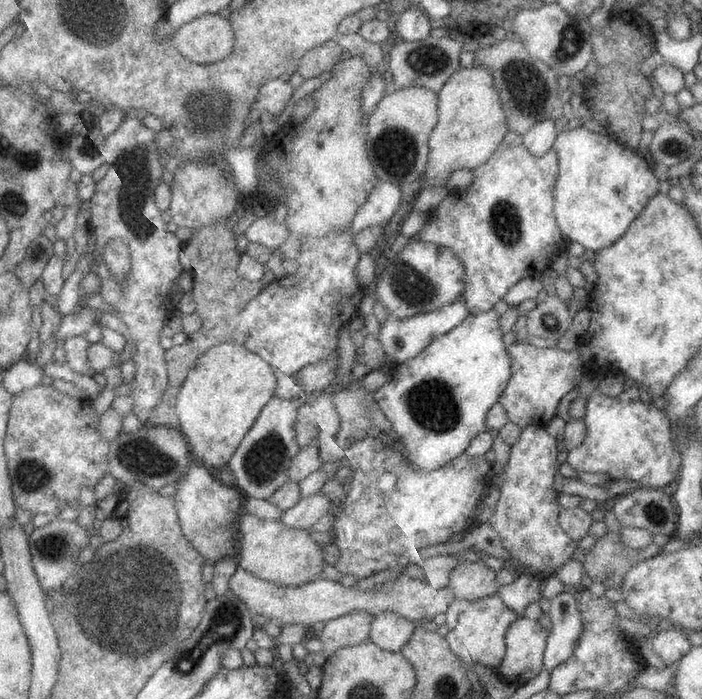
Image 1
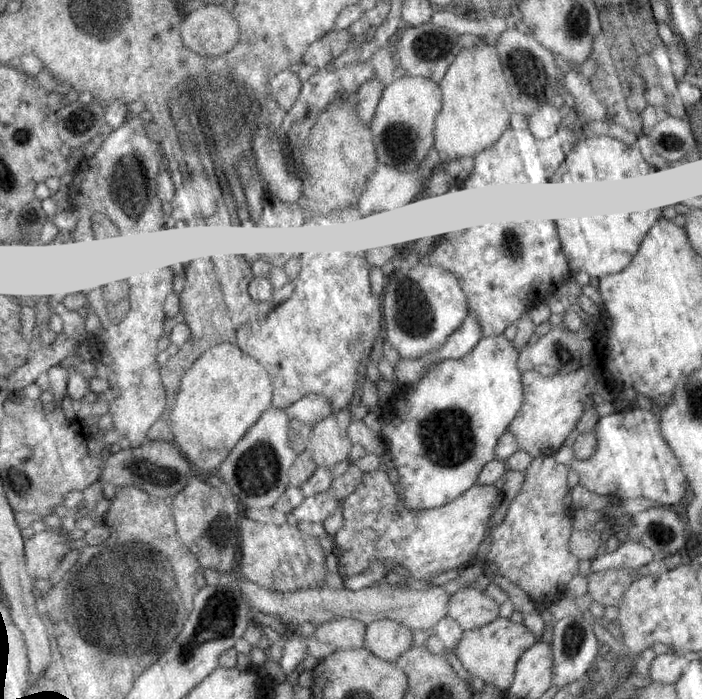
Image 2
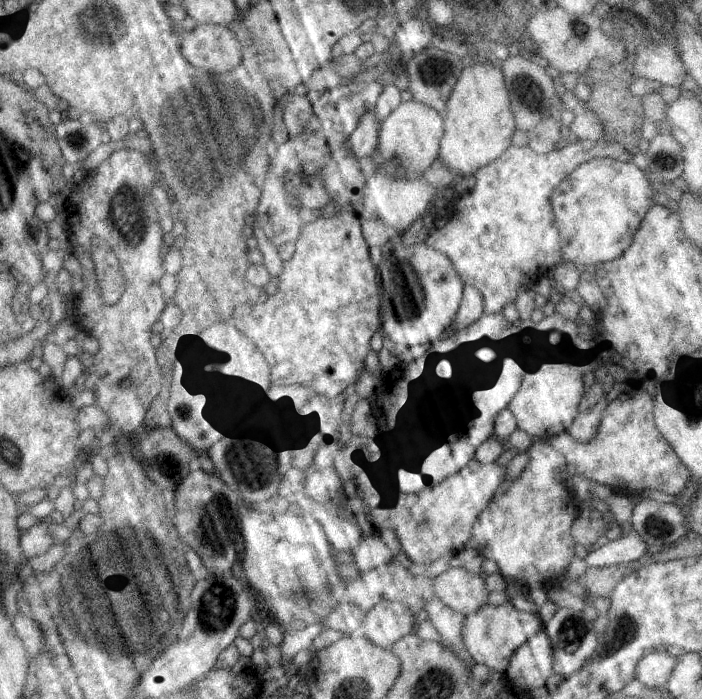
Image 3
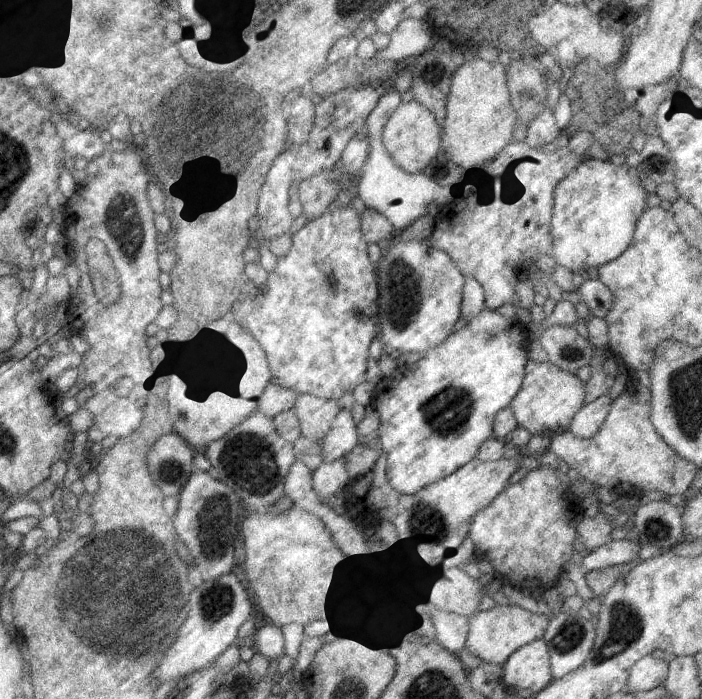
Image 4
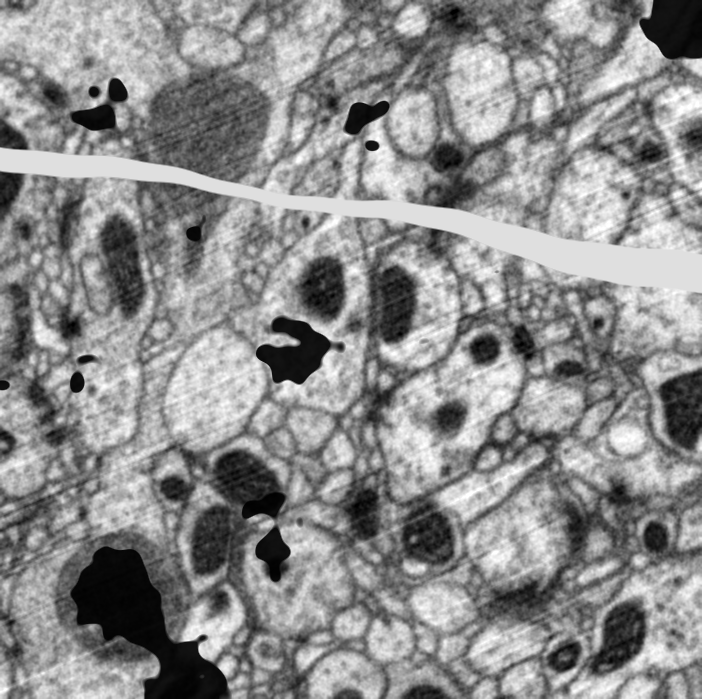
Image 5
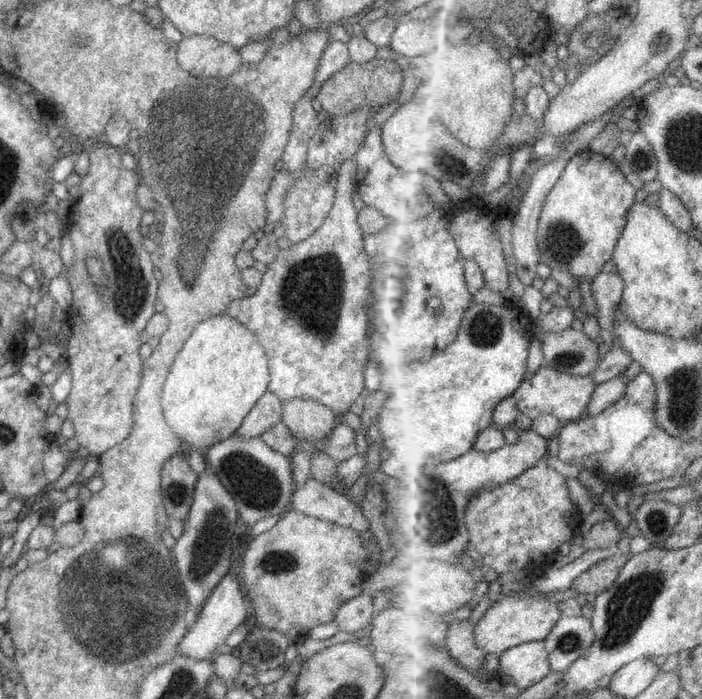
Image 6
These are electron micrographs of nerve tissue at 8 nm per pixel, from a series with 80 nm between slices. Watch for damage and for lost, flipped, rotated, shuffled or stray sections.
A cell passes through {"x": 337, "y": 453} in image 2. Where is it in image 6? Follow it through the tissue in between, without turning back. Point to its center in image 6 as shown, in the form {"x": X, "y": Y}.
{"x": 308, "y": 421}

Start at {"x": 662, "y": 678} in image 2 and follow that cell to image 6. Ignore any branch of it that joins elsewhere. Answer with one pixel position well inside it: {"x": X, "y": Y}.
{"x": 629, "y": 681}

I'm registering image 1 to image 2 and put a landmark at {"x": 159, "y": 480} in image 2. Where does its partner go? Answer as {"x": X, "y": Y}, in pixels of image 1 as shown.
{"x": 164, "y": 472}

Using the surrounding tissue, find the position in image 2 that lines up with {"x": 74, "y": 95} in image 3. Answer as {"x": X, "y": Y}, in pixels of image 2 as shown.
{"x": 72, "y": 81}

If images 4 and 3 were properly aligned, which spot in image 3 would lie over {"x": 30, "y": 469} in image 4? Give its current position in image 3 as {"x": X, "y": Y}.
{"x": 30, "y": 469}

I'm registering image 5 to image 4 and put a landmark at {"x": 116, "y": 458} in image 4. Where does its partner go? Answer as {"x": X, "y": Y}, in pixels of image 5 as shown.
{"x": 115, "y": 466}

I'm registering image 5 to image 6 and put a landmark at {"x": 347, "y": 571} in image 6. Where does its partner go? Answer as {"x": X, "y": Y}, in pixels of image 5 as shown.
{"x": 345, "y": 578}

